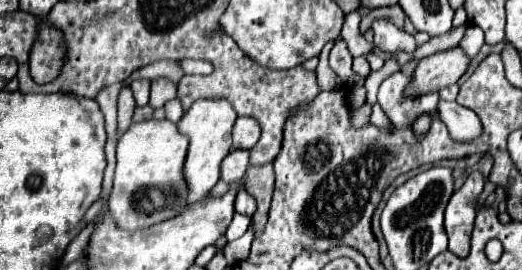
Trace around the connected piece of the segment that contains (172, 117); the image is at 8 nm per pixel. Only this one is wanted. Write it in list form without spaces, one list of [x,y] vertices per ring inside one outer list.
[[[172,99],[172,101],[168,101],[166,105],[164,105],[164,109],[166,109],[166,119],[168,121],[172,121],[172,123],[178,123],[180,121],[180,117],[182,117],[182,105],[180,105],[180,99]]]

